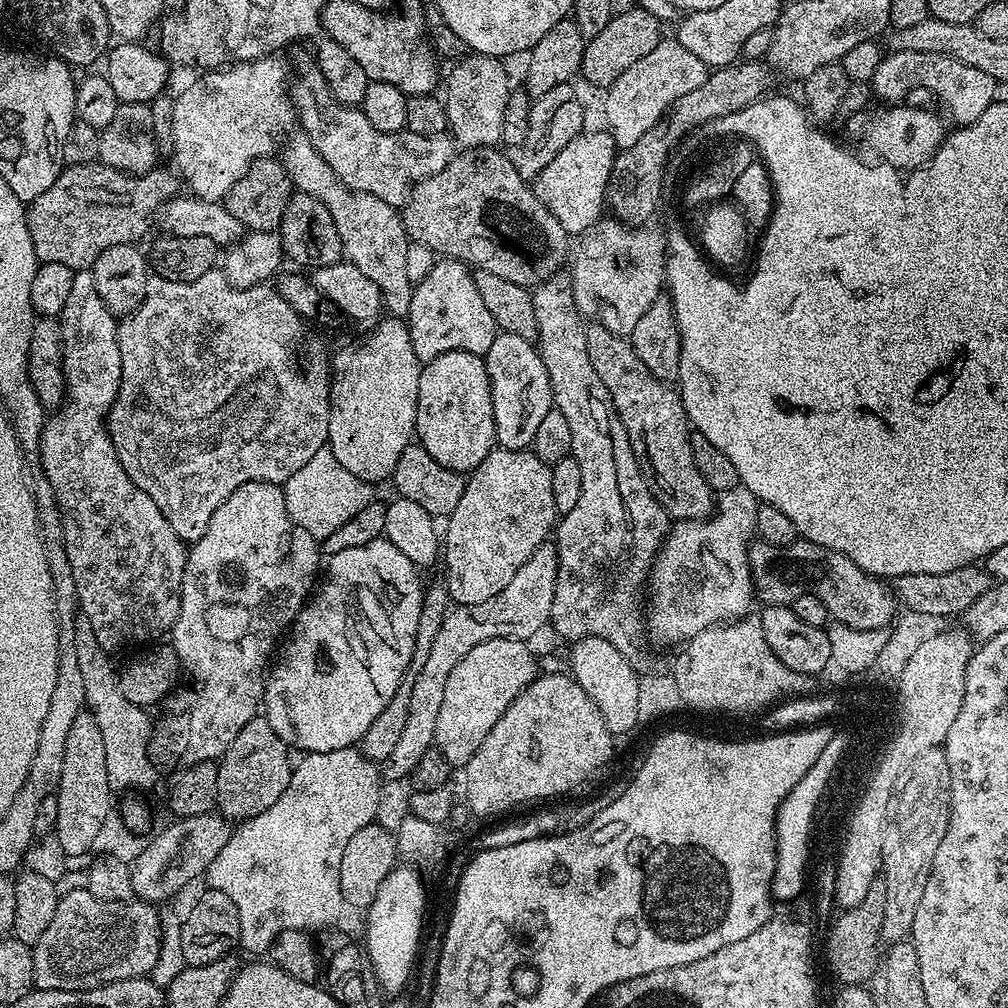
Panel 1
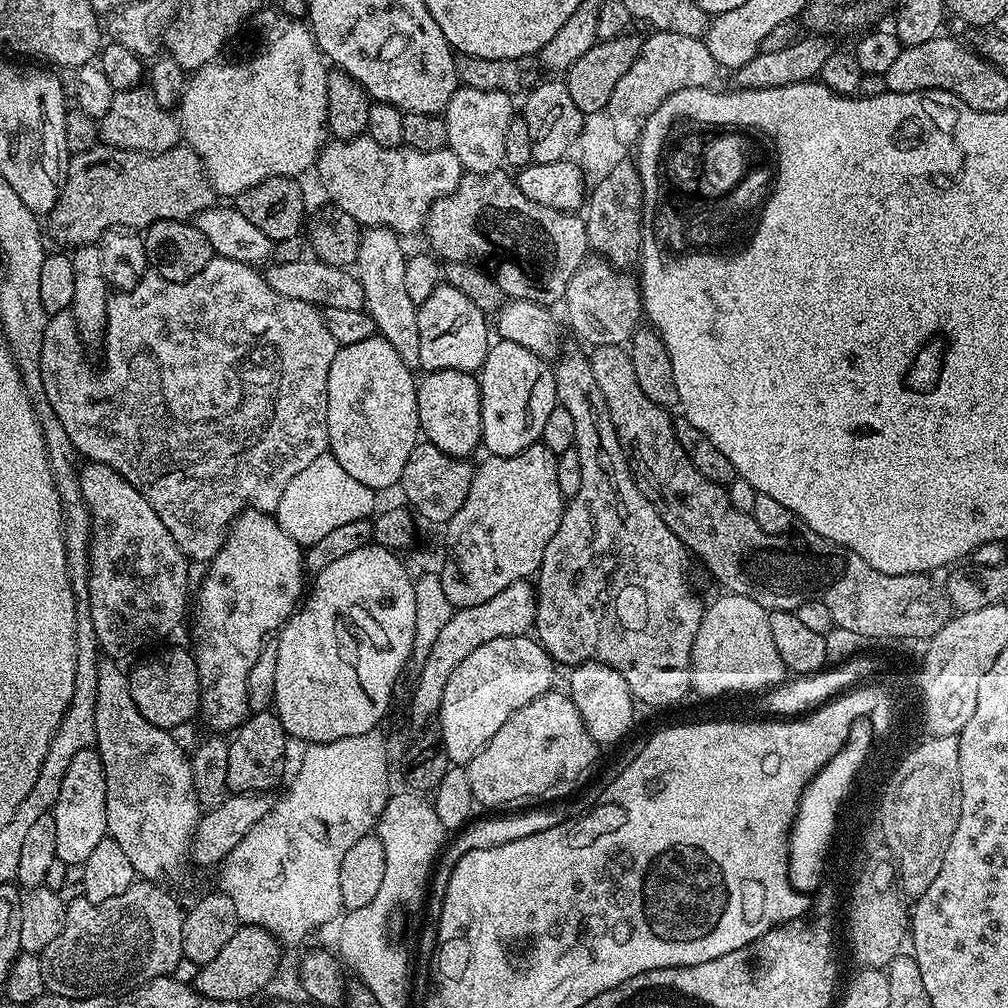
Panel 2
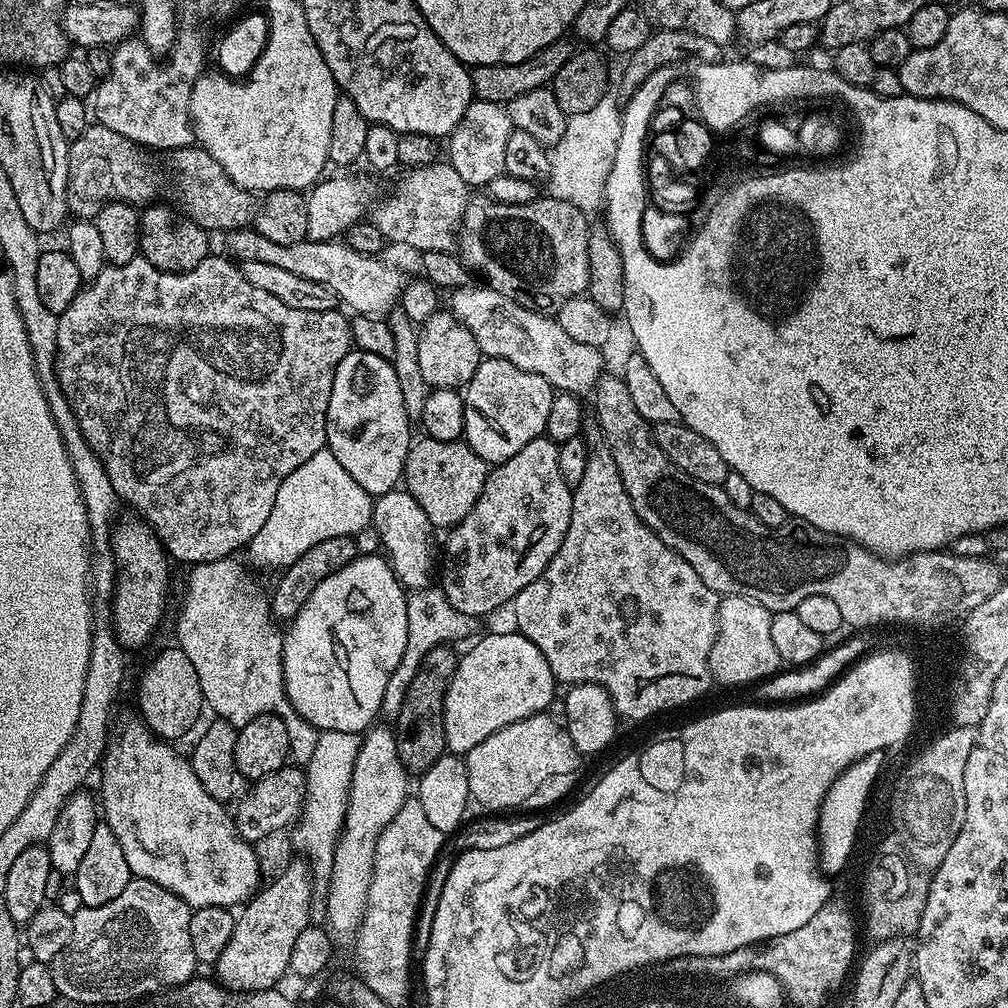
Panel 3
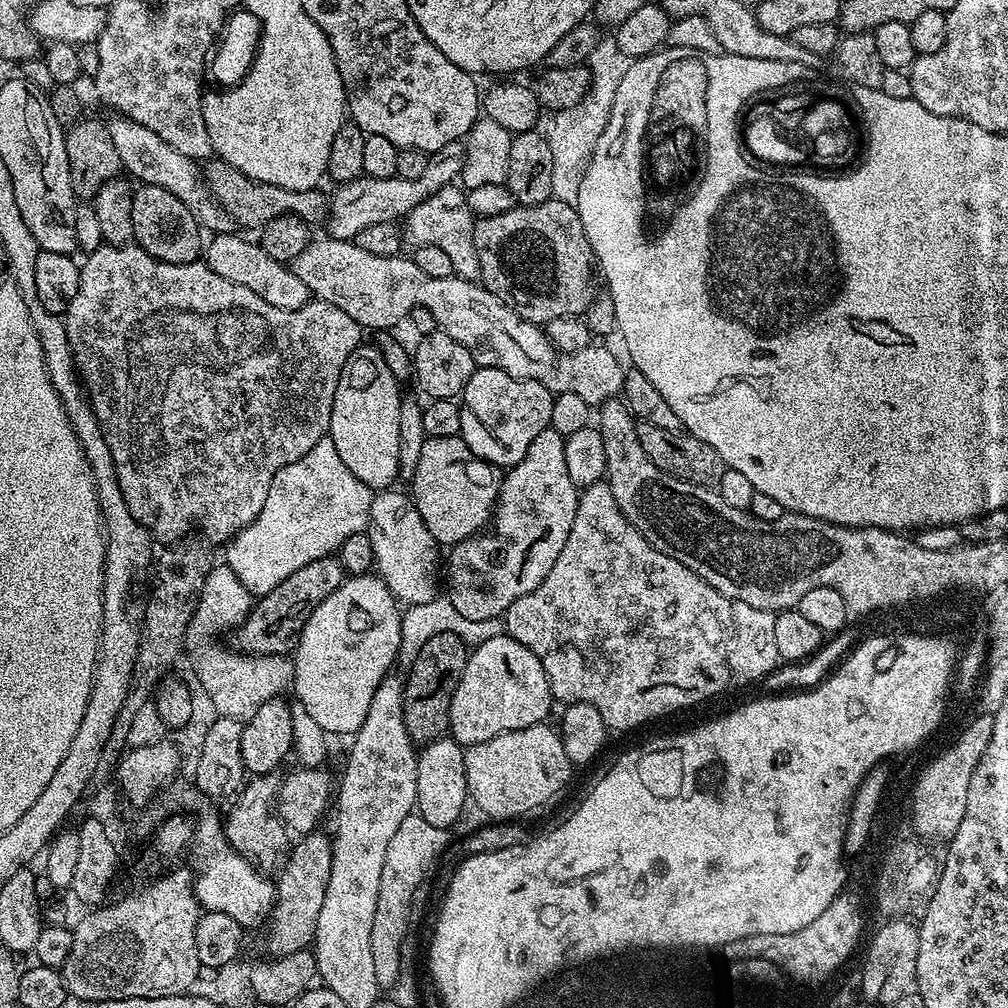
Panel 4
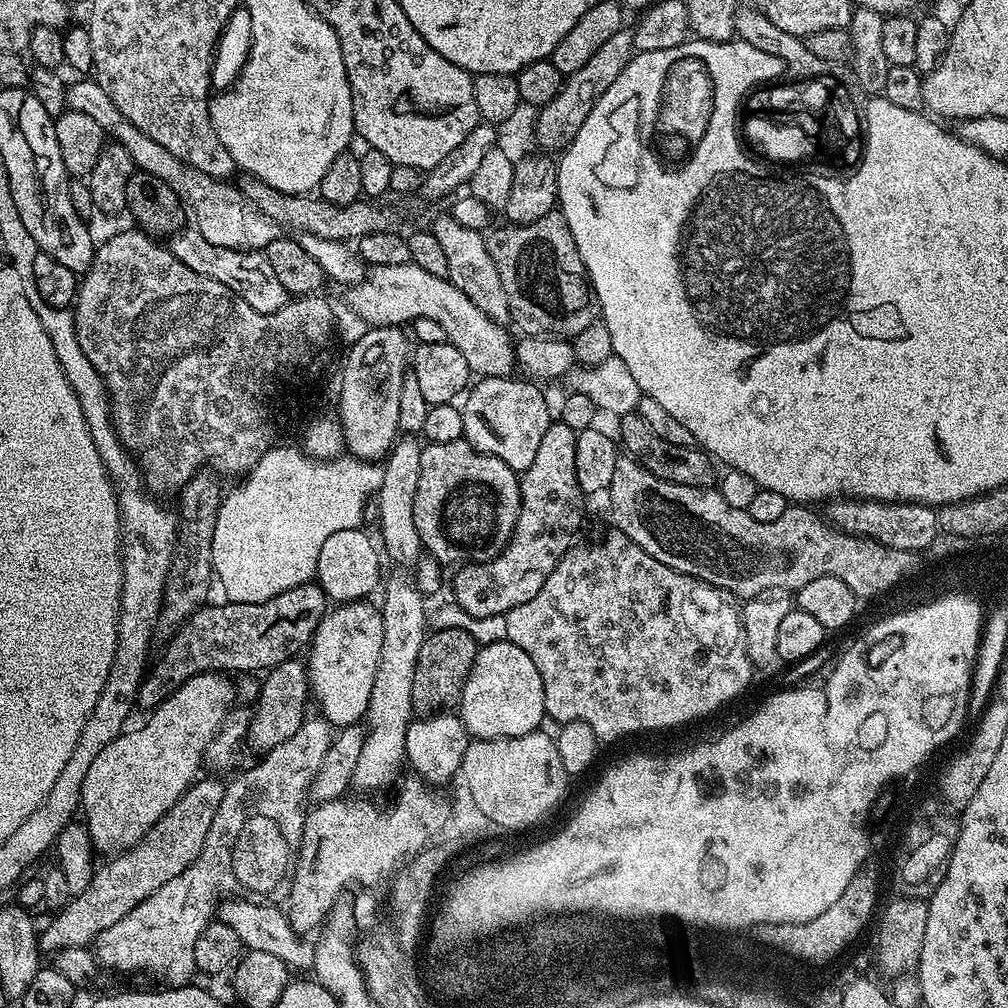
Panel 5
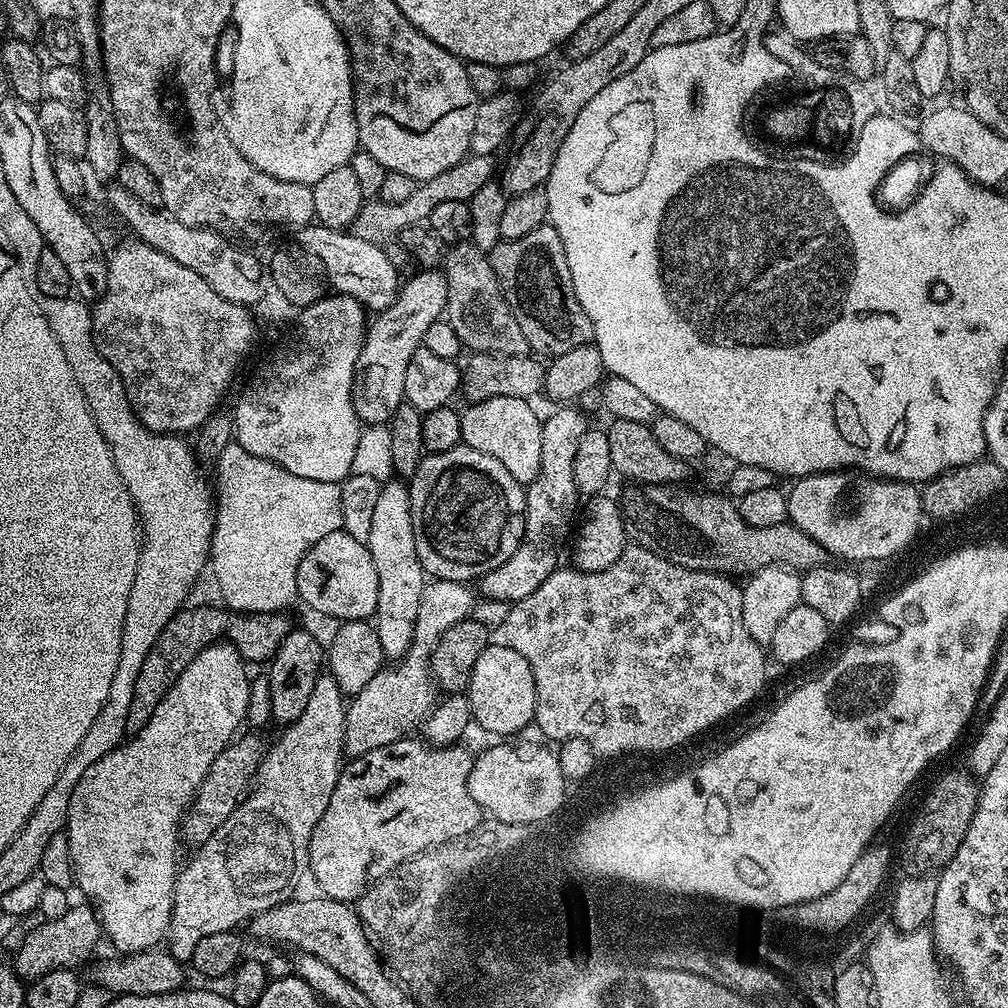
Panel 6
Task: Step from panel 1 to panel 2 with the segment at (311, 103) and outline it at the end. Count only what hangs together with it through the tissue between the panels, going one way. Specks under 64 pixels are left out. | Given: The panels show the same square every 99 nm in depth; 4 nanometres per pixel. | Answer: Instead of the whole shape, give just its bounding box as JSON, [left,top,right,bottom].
[314,134,466,228]

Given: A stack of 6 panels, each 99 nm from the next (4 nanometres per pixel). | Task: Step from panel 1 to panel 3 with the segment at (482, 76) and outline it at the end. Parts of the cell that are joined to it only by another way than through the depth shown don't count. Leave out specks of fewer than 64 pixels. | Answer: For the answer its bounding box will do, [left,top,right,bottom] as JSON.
[447,99,514,186]

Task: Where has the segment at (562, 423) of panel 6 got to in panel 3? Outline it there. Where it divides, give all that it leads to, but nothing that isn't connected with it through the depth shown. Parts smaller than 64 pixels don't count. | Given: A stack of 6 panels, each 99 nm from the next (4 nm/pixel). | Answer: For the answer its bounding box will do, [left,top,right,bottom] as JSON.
[438,435,574,618]

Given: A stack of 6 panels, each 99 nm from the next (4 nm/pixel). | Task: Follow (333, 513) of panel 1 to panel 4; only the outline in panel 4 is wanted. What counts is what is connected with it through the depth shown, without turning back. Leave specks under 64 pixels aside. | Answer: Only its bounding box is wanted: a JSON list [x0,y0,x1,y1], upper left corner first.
[225,439,374,596]

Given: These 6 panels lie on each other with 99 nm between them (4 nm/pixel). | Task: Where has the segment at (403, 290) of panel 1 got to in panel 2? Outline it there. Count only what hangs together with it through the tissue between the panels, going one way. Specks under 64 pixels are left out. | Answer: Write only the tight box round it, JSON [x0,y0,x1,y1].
[354,228,420,370]

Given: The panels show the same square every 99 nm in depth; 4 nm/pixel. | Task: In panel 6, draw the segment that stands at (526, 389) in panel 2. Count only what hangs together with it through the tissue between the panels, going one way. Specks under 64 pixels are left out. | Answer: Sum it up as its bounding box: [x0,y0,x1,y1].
[460,396,542,486]

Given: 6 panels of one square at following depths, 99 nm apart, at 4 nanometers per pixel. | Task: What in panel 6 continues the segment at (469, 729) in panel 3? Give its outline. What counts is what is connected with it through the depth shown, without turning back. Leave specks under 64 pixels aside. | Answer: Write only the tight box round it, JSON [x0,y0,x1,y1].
[466,642,536,738]

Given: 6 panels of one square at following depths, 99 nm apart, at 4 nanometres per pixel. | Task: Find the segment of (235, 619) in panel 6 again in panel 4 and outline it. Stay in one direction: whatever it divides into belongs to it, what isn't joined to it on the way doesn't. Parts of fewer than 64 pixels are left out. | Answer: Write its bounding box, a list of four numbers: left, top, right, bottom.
[235,555,346,656]

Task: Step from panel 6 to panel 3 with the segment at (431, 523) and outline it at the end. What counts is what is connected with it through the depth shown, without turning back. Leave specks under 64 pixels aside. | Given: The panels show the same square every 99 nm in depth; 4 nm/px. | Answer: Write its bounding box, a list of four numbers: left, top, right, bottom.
[402,435,489,530]

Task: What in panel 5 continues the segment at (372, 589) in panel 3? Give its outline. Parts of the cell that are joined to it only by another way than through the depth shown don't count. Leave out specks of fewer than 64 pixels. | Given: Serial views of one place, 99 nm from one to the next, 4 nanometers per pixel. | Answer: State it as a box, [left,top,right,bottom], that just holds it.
[307,600,382,726]

